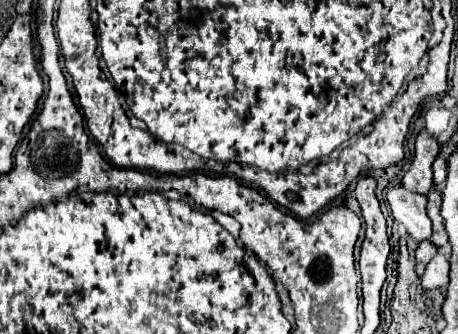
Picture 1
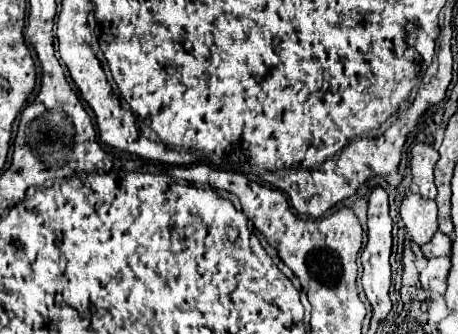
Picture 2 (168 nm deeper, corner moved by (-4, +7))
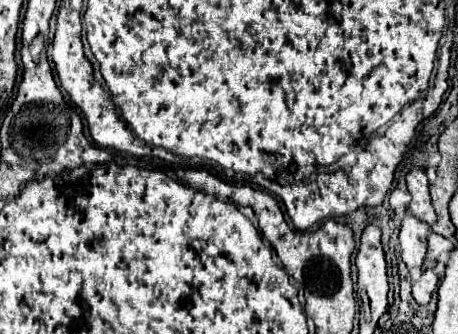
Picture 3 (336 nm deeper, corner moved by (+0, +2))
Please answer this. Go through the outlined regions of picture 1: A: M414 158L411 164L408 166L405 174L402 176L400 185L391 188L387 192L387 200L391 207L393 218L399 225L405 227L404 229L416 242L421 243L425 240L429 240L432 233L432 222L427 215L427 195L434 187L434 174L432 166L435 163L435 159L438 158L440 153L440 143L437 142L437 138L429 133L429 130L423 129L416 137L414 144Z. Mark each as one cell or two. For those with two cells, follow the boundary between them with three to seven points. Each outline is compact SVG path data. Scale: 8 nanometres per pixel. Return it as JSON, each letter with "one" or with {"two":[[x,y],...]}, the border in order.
{"A":{"two":[[400,185],[402,184],[412,191],[425,195]]}}

